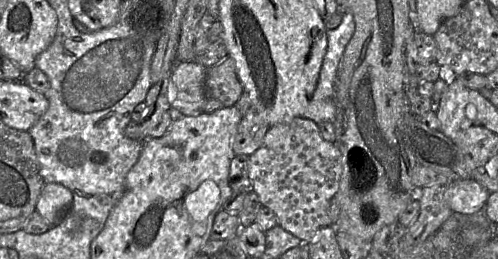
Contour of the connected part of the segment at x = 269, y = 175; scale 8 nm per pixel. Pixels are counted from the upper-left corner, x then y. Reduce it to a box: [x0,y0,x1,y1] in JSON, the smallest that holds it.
[248,117,342,243]

